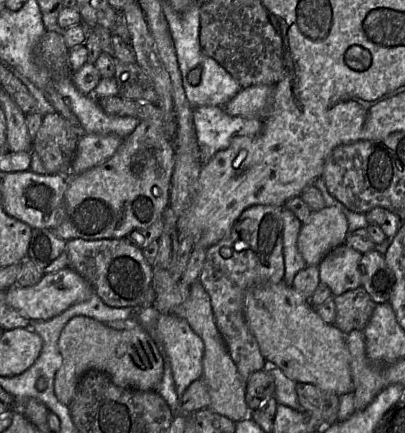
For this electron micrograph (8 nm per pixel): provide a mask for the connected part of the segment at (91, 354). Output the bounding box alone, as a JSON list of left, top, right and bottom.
[55,316,164,406]

